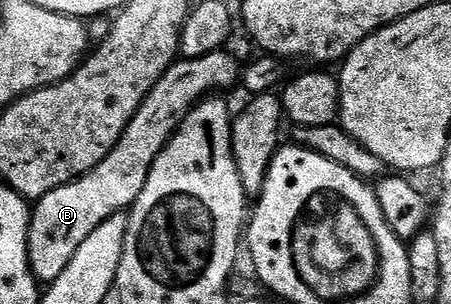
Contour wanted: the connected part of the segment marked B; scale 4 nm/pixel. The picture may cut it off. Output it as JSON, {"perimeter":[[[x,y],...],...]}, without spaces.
{"perimeter":[[[223,50],[204,58],[179,59],[171,64],[154,89],[146,95],[146,101],[131,118],[117,146],[88,174],[44,194],[33,205],[28,258],[30,269],[39,282],[48,286],[60,278],[60,274],[64,274],[64,266],[72,262],[72,254],[80,250],[84,238],[88,238],[88,234],[92,234],[100,222],[108,222],[108,218],[117,212],[126,212],[134,207],[136,198],[140,198],[140,190],[144,190],[144,182],[148,182],[148,174],[156,158],[193,108],[211,94],[221,93],[218,92],[221,88],[230,88],[239,83],[240,64],[238,68],[237,62],[228,53]]]}

